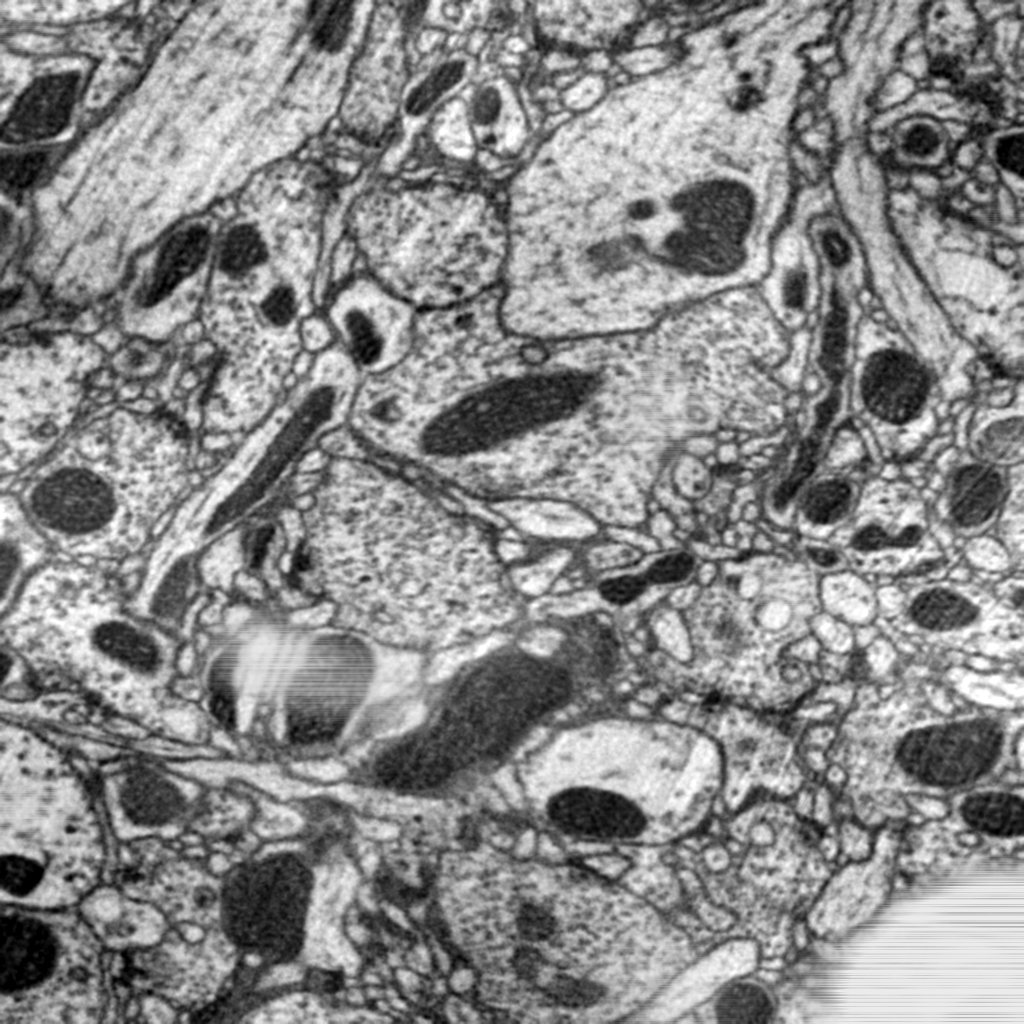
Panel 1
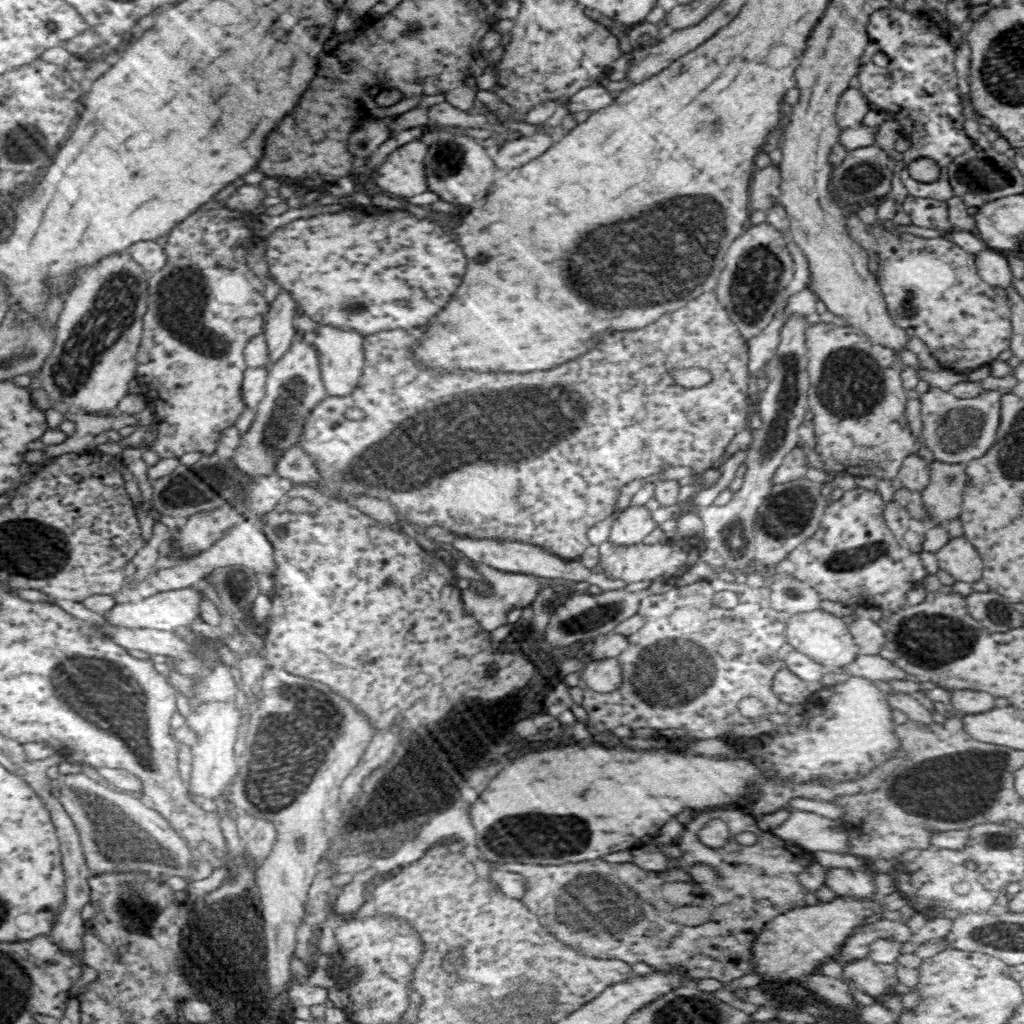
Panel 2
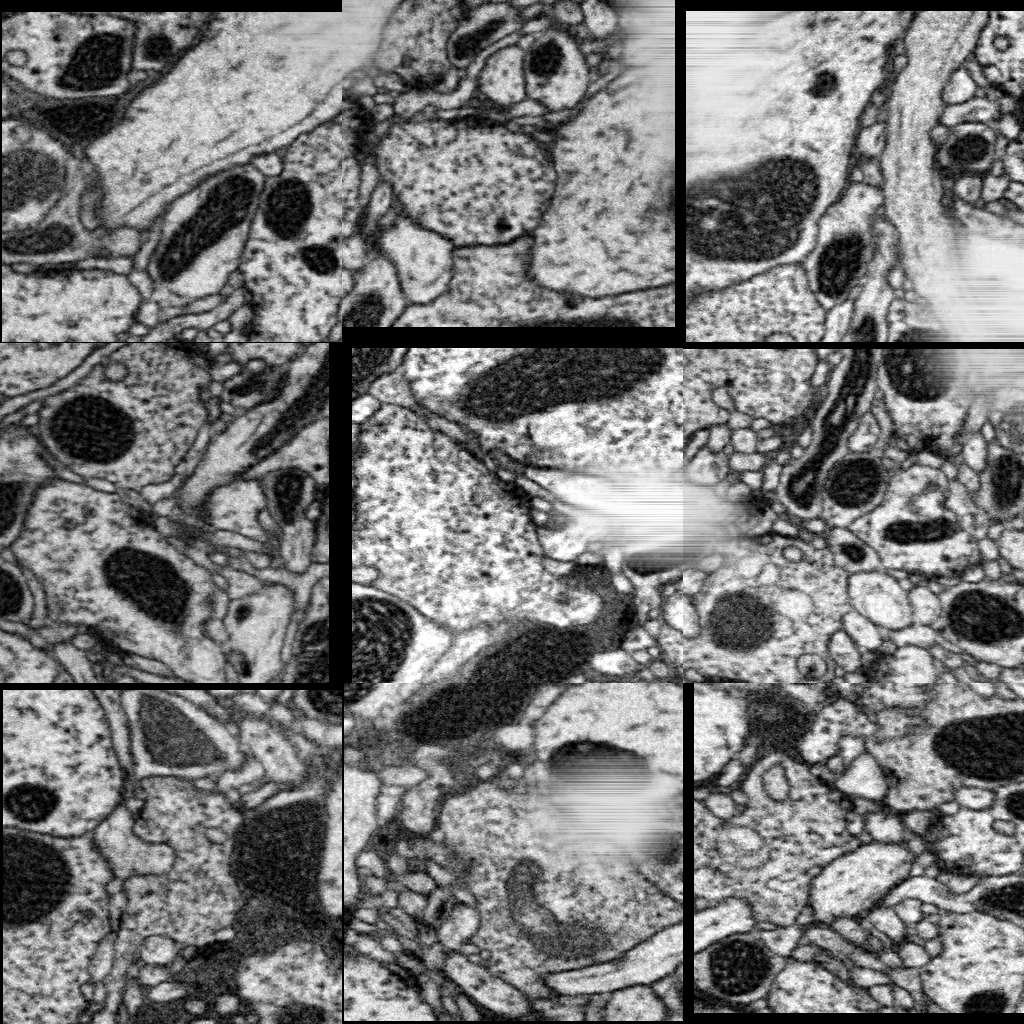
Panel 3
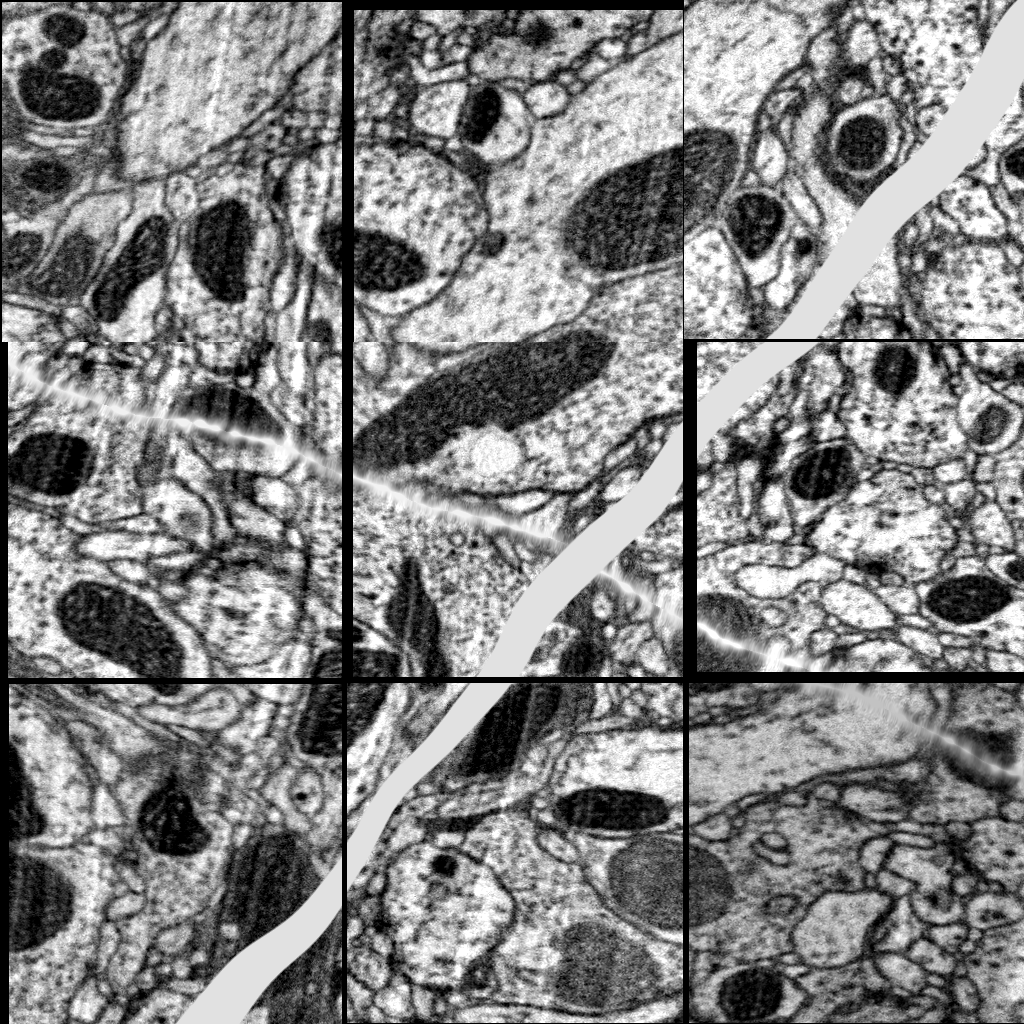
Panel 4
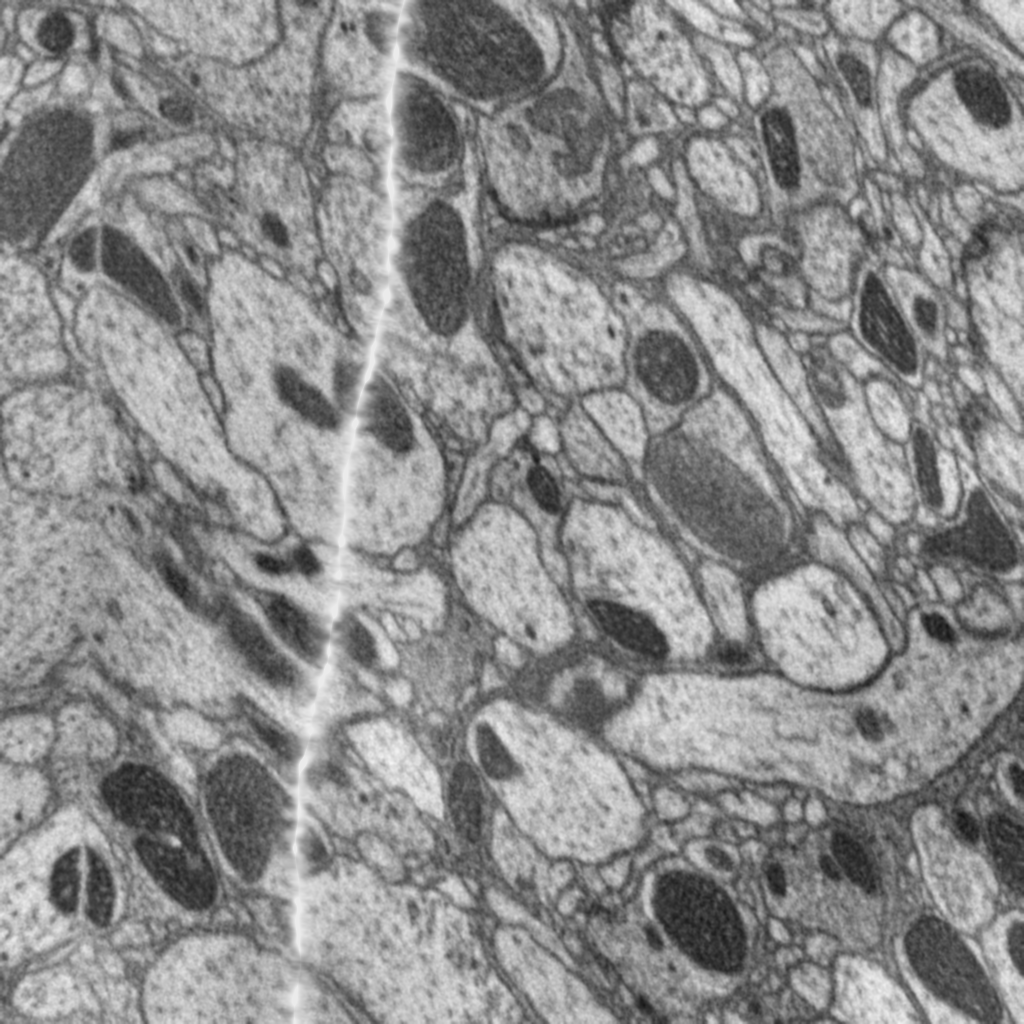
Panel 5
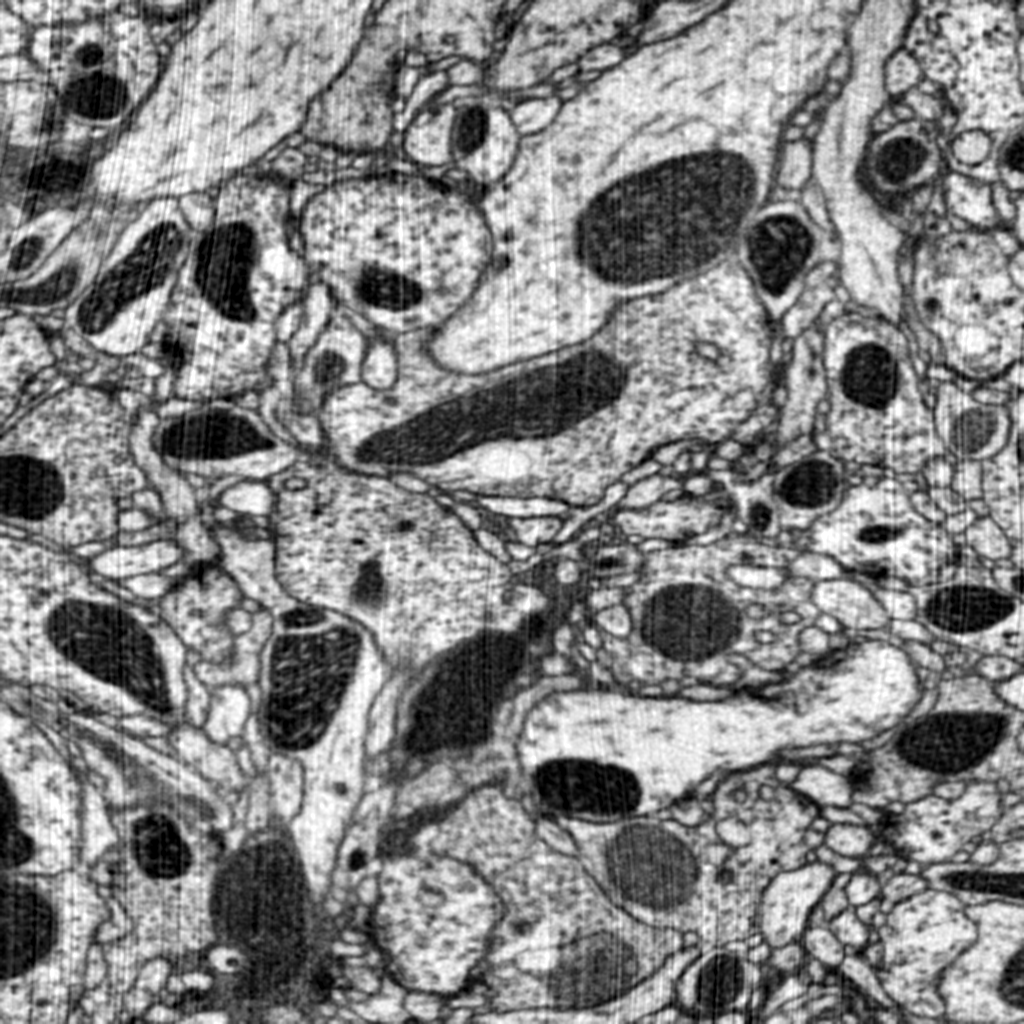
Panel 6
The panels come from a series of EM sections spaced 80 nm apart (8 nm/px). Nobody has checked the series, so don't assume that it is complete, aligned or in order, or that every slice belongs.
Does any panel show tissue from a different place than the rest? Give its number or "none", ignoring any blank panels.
5

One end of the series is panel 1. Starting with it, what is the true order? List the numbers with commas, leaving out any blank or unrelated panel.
1, 3, 2, 6, 4

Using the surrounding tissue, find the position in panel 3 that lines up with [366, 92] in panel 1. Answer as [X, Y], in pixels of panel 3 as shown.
[410, 33]

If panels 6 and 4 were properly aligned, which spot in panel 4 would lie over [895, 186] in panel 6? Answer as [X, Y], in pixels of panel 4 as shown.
[862, 160]

